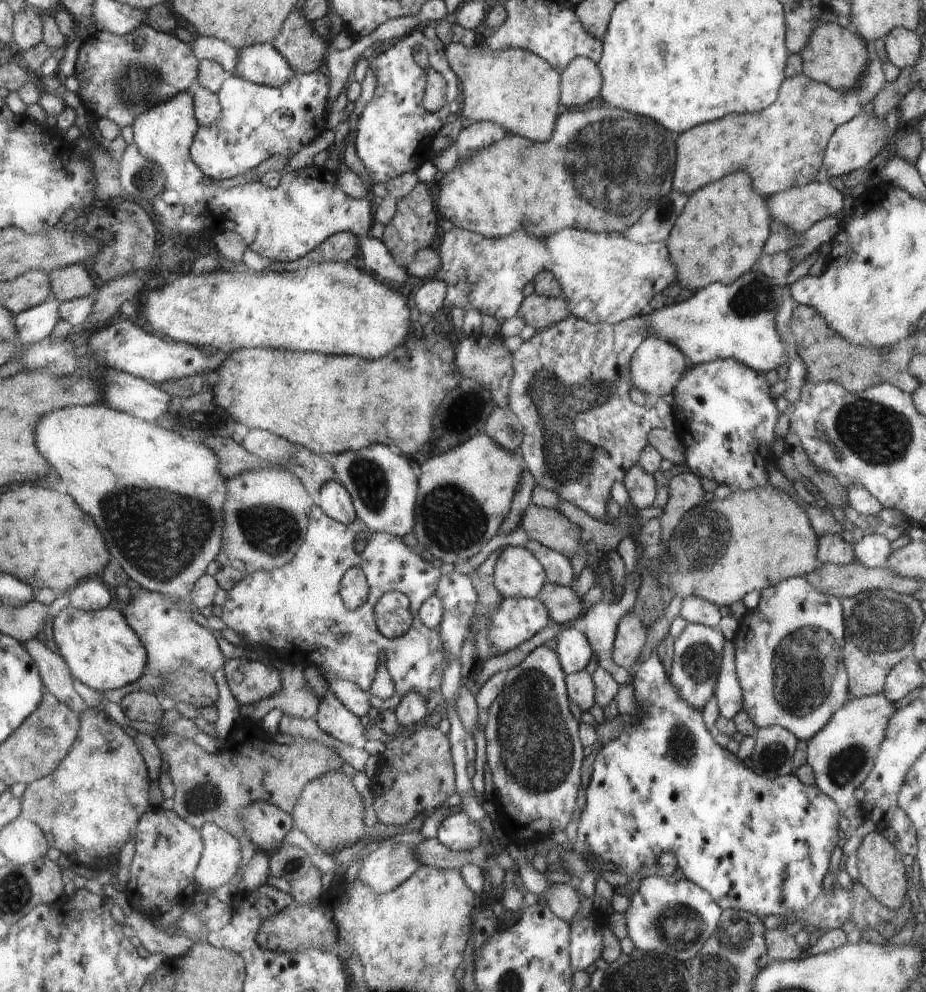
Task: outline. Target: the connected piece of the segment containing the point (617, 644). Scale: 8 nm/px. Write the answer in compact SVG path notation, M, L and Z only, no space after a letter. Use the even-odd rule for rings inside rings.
M634 611L627 612L617 626L617 637L613 642L613 662L623 669L639 660L646 644L647 628L641 617Z

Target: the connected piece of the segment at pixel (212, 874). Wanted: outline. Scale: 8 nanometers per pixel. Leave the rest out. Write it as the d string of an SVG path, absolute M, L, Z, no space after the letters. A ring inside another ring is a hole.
M206 823L202 830L205 852L197 879L203 890L214 892L232 883L242 866L242 844L238 837L216 823Z

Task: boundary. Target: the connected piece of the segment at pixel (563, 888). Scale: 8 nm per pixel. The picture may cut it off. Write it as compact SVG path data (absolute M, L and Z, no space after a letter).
M550 883L542 895L543 903L553 909L554 914L567 923L576 918L580 894L566 883Z

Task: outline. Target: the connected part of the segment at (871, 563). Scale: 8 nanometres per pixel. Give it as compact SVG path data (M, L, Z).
M866 532L853 546L856 562L868 568L886 567L891 555L890 542L880 532Z

